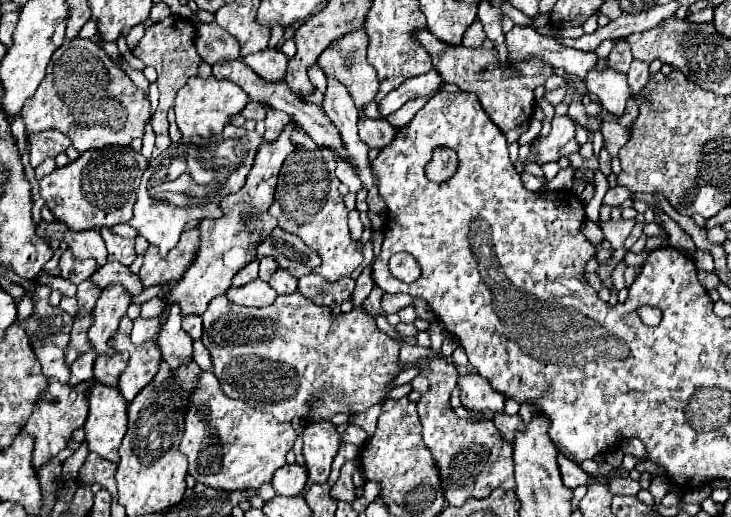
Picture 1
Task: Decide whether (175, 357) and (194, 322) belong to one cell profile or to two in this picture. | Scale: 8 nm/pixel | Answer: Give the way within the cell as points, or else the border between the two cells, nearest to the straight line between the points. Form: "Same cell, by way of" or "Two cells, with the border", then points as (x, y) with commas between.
Two cells, with the border (182, 318), (182, 328), (187, 332), (187, 335), (190, 335), (195, 340)

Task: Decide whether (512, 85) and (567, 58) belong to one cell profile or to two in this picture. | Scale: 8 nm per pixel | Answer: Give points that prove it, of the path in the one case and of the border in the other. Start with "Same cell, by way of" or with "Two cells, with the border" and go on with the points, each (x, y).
Two cells, with the border (509, 61), (511, 61), (511, 63), (521, 63), (522, 60), (539, 58), (543, 60), (543, 63), (549, 64), (551, 67), (553, 67)

